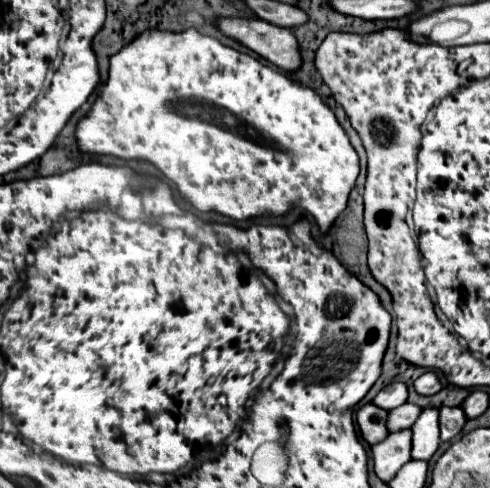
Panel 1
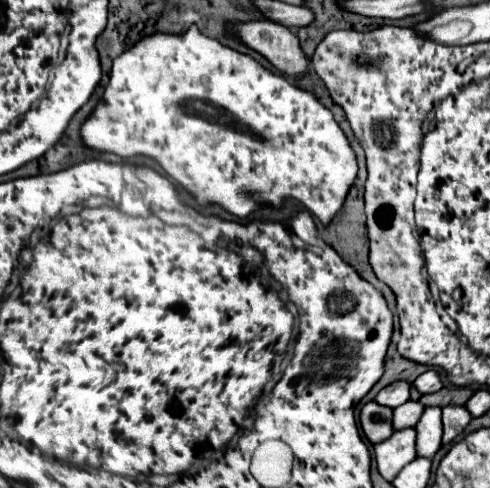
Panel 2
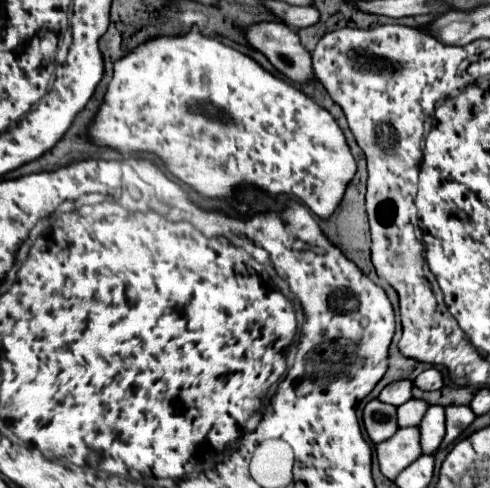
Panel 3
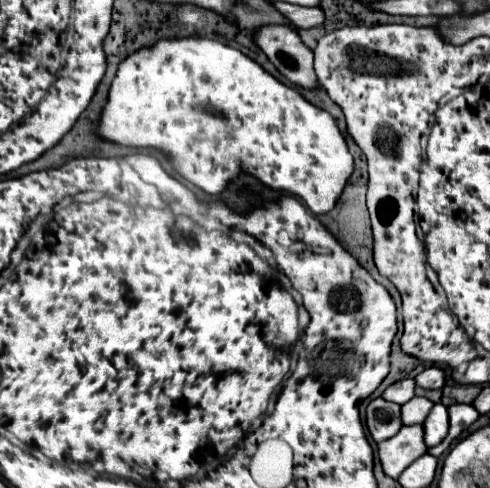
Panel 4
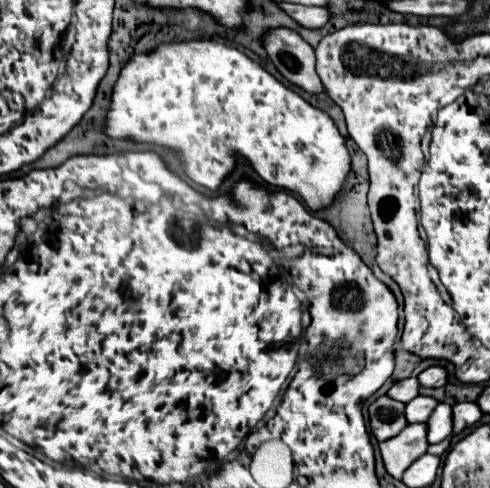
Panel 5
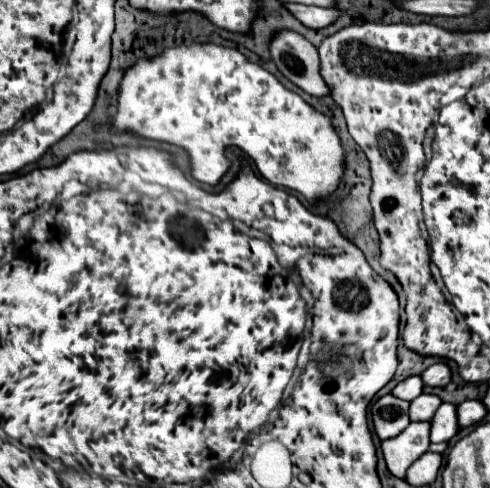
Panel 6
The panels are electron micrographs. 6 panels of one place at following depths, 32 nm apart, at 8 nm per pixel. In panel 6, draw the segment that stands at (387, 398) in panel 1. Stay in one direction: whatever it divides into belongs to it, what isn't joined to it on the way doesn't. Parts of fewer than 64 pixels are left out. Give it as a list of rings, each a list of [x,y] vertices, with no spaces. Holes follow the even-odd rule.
[[[410,376],[410,378],[402,380],[400,384],[396,384],[392,388],[390,394],[396,396],[396,398],[400,398],[400,400],[408,400],[408,402],[414,400],[416,396],[422,394],[422,380],[420,380],[420,376]]]

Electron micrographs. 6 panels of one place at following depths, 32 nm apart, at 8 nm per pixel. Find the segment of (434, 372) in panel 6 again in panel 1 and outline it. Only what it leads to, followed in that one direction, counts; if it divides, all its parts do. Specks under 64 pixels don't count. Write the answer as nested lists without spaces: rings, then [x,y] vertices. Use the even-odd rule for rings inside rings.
[[[426,372],[426,374],[422,374],[416,382],[414,382],[414,390],[420,394],[420,396],[432,396],[432,394],[436,394],[436,392],[440,392],[440,382],[438,382],[438,378],[436,378],[436,374],[434,372]]]

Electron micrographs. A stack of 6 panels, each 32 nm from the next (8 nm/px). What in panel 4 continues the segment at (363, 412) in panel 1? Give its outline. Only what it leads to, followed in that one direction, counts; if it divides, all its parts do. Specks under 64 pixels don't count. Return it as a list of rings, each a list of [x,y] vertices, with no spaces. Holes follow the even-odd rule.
[[[372,400],[366,406],[366,426],[374,442],[382,442],[392,438],[400,424],[400,404],[388,404],[386,400]]]

